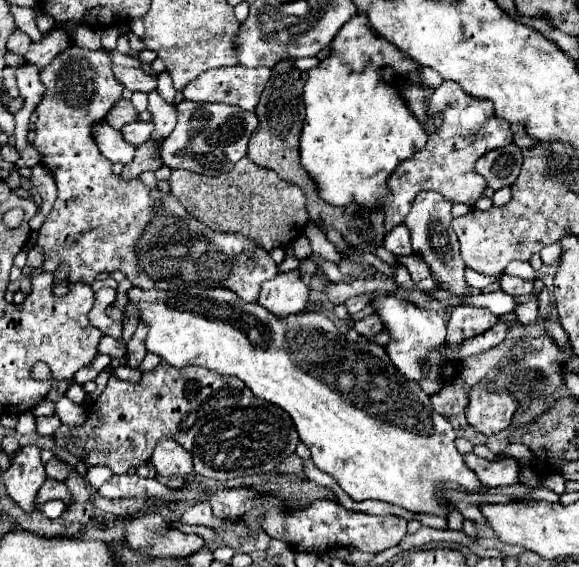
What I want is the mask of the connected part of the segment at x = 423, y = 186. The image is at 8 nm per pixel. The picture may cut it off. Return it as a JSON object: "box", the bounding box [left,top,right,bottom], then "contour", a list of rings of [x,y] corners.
{"box":[384,82,512,232],"contour":[[[442,82],[436,88],[436,92],[432,94],[432,112],[444,114],[442,126],[428,138],[426,146],[420,152],[416,152],[416,156],[412,156],[412,160],[404,160],[404,164],[400,164],[400,168],[396,168],[396,172],[388,178],[388,188],[392,194],[388,200],[384,220],[388,232],[404,222],[412,206],[412,200],[420,190],[434,190],[446,196],[450,202],[474,206],[486,190],[484,180],[480,180],[480,176],[474,170],[476,160],[488,150],[512,144],[510,122],[498,118],[488,100],[468,96],[454,82]]]}

